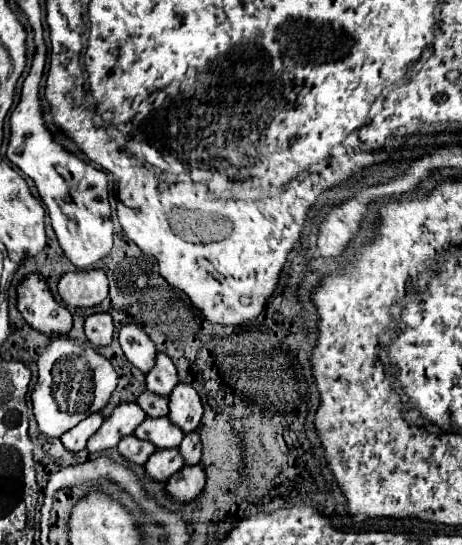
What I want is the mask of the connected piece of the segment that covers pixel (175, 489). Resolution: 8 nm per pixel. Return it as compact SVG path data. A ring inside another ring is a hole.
M195 464L195 466L183 466L179 472L175 472L167 480L167 492L179 500L179 502L189 502L197 498L205 486L205 466Z

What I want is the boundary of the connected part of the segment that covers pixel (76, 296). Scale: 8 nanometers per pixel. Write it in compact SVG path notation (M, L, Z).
M101 268L65 272L59 280L59 296L67 306L89 308L107 298L107 276Z

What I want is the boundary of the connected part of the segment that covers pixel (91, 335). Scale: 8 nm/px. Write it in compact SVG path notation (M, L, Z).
M105 312L91 314L85 320L85 334L87 334L91 344L97 344L97 346L111 344L111 338L113 338L113 320L111 320L111 314L105 314Z

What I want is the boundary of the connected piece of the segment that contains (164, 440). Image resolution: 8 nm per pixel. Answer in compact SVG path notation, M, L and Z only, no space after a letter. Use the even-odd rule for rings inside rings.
M147 416L143 420L143 424L139 424L139 428L135 428L133 434L141 440L153 442L155 448L177 448L185 436L181 428L175 428L175 424L171 424L171 420L167 420L167 416L163 416L163 418Z

